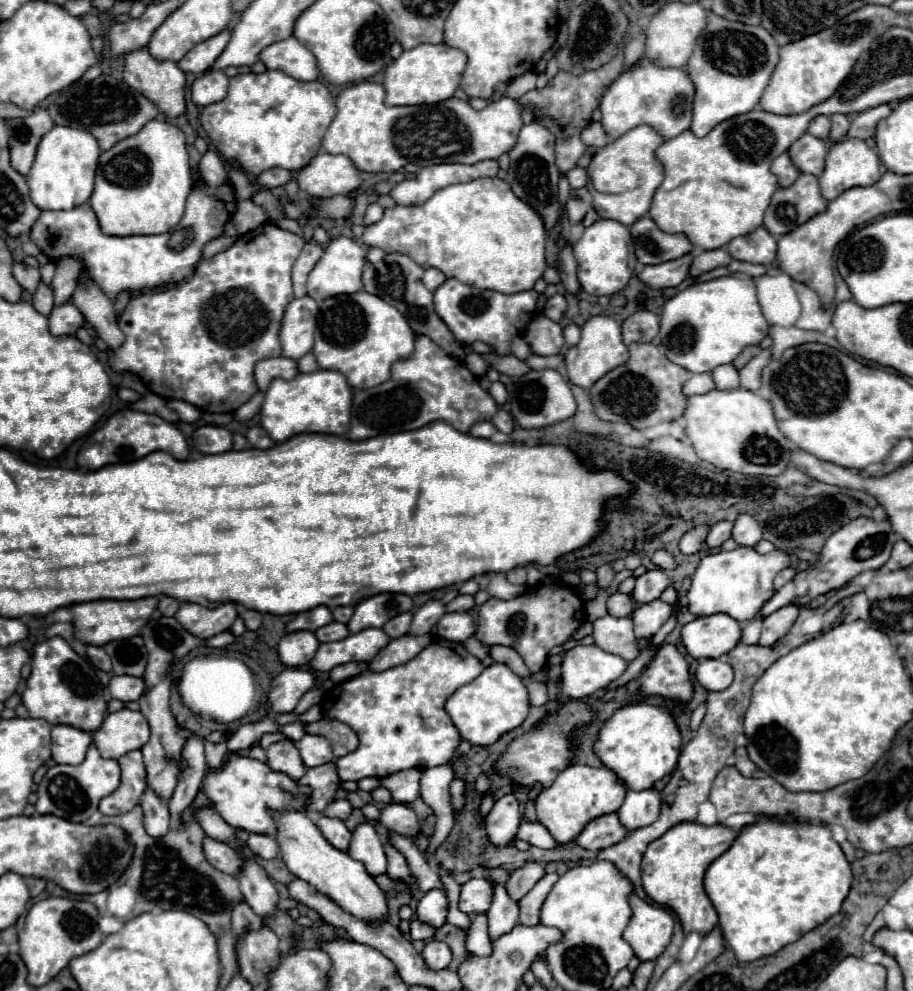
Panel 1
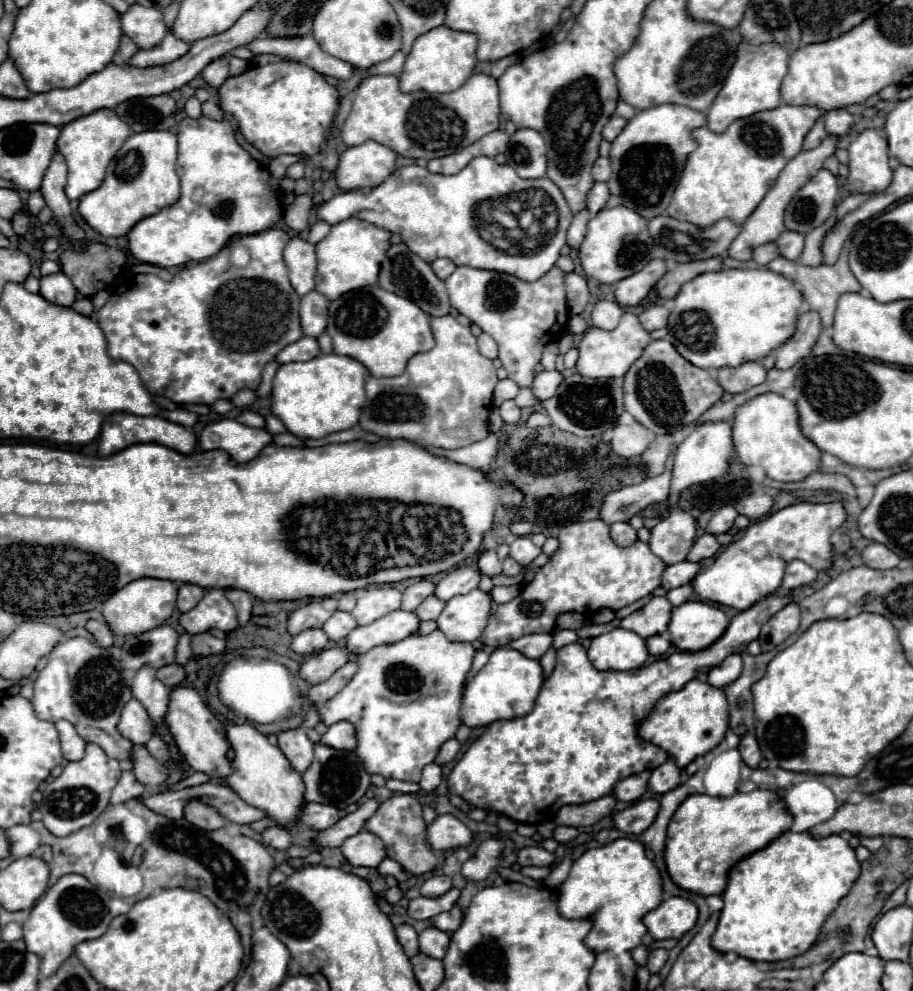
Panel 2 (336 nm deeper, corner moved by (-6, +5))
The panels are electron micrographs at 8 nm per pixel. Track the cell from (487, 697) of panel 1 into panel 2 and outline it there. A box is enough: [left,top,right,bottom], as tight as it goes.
[461,647,545,727]

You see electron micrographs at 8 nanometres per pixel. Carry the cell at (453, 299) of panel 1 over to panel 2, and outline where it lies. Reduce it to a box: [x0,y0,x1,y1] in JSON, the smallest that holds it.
[445,267,569,387]

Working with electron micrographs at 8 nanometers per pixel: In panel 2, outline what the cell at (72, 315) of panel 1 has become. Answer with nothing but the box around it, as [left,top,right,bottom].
[41,273,77,307]

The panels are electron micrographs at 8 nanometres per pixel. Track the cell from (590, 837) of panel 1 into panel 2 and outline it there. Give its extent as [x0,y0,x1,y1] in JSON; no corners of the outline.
[613,797,659,835]

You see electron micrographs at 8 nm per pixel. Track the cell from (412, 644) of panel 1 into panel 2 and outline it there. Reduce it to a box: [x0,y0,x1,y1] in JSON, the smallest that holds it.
[415,595,445,621]

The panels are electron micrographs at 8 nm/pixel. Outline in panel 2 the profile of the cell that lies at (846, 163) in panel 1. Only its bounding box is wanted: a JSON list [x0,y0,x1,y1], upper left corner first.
[847,129,891,193]

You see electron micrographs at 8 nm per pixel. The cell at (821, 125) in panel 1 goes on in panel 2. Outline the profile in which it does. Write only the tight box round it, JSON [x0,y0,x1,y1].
[825,109,855,135]

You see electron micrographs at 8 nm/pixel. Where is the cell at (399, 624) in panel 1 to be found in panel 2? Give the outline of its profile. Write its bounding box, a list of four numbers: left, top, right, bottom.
[401,579,435,611]

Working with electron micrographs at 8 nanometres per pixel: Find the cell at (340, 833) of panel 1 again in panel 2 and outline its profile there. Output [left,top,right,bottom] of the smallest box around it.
[303,803,339,831]

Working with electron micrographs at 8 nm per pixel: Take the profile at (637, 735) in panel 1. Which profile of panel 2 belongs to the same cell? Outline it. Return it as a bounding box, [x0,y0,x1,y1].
[637,679,729,769]

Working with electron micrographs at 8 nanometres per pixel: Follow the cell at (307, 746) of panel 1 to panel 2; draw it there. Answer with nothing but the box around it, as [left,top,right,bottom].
[321,721,355,749]

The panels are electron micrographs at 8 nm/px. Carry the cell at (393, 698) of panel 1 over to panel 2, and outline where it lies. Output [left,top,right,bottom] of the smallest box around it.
[317,629,475,783]

